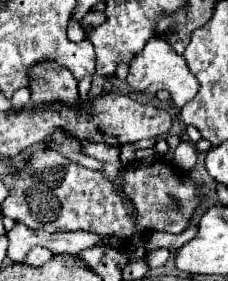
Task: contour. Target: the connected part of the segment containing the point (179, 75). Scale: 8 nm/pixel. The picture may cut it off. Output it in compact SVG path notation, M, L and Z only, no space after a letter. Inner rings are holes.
M151 38L145 44L145 48L131 60L129 65L129 74L126 80L130 86L139 92L145 92L145 94L155 94L157 90L167 90L167 92L171 92L173 102L179 108L183 104L187 104L189 100L193 100L197 90L199 90L199 82L189 72L185 58L175 54L175 50L167 42L163 42L161 38Z

